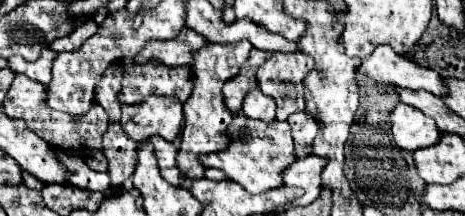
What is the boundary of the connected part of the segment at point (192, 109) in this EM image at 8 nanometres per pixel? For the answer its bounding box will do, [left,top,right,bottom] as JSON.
[177,41,251,179]

